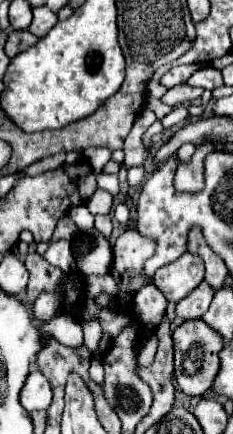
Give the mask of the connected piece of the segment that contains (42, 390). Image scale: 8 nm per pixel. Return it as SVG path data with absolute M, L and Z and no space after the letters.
M35 366L31 374L27 376L27 382L21 390L21 404L27 412L33 410L47 410L51 404L53 392L49 386L49 380L41 374L41 370Z

